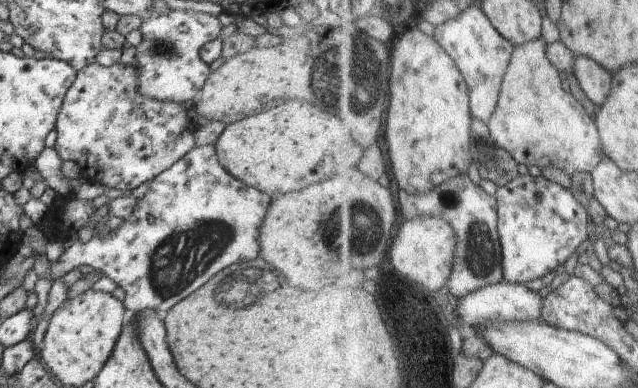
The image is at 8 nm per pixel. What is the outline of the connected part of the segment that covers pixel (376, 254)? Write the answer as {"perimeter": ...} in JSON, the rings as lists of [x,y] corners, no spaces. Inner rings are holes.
{"perimeter":[[[345,163],[337,170],[334,173],[336,177],[332,179],[326,179],[322,183],[310,185],[302,191],[294,191],[272,201],[260,225],[260,257],[284,277],[288,277],[300,267],[308,267],[310,285],[306,289],[314,289],[314,269],[318,269],[318,259],[322,263],[338,265],[344,269],[370,269],[380,265],[388,257],[388,249],[395,244],[397,234],[401,230],[400,219],[405,219],[405,216],[400,214],[403,212],[402,209],[398,209],[394,193],[388,187],[384,187],[376,179],[370,179],[358,169],[352,171],[354,167],[346,165],[348,164]],[[366,229],[368,241],[362,241],[366,239]],[[338,243],[344,243],[344,247],[338,247]]]}

